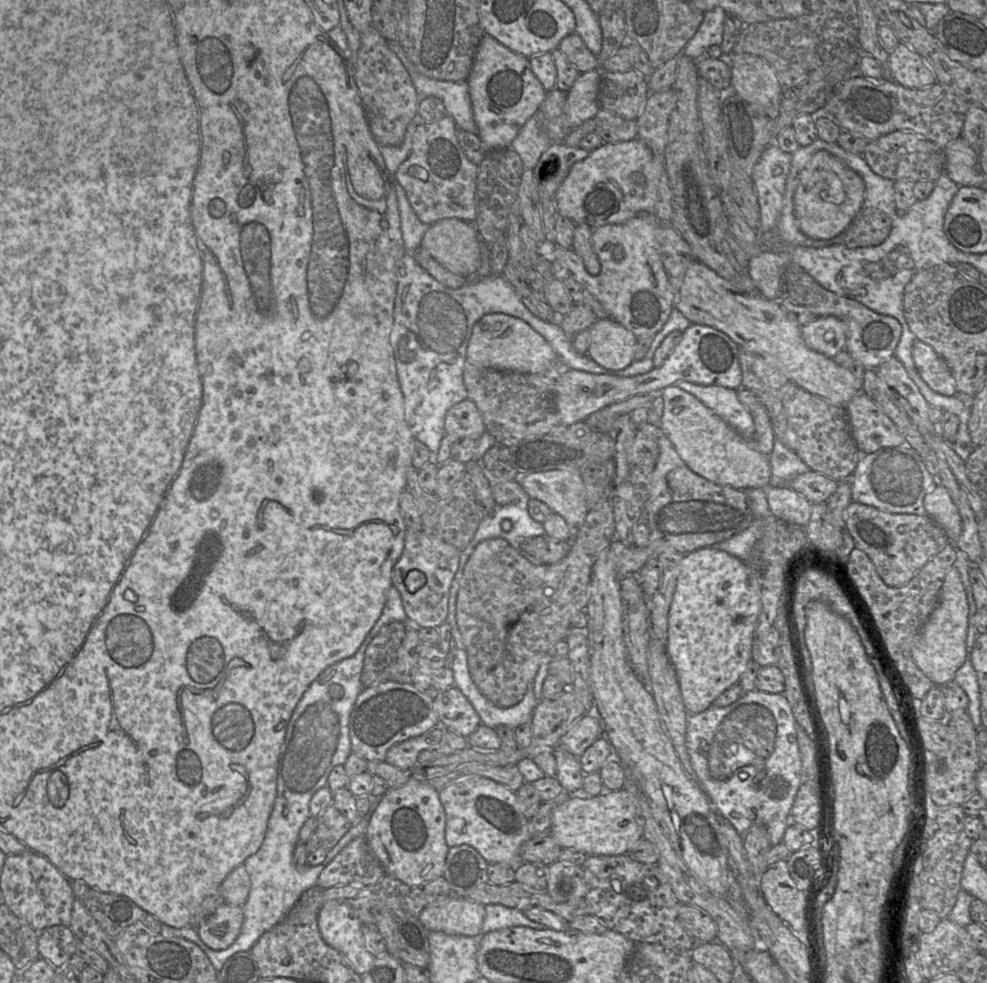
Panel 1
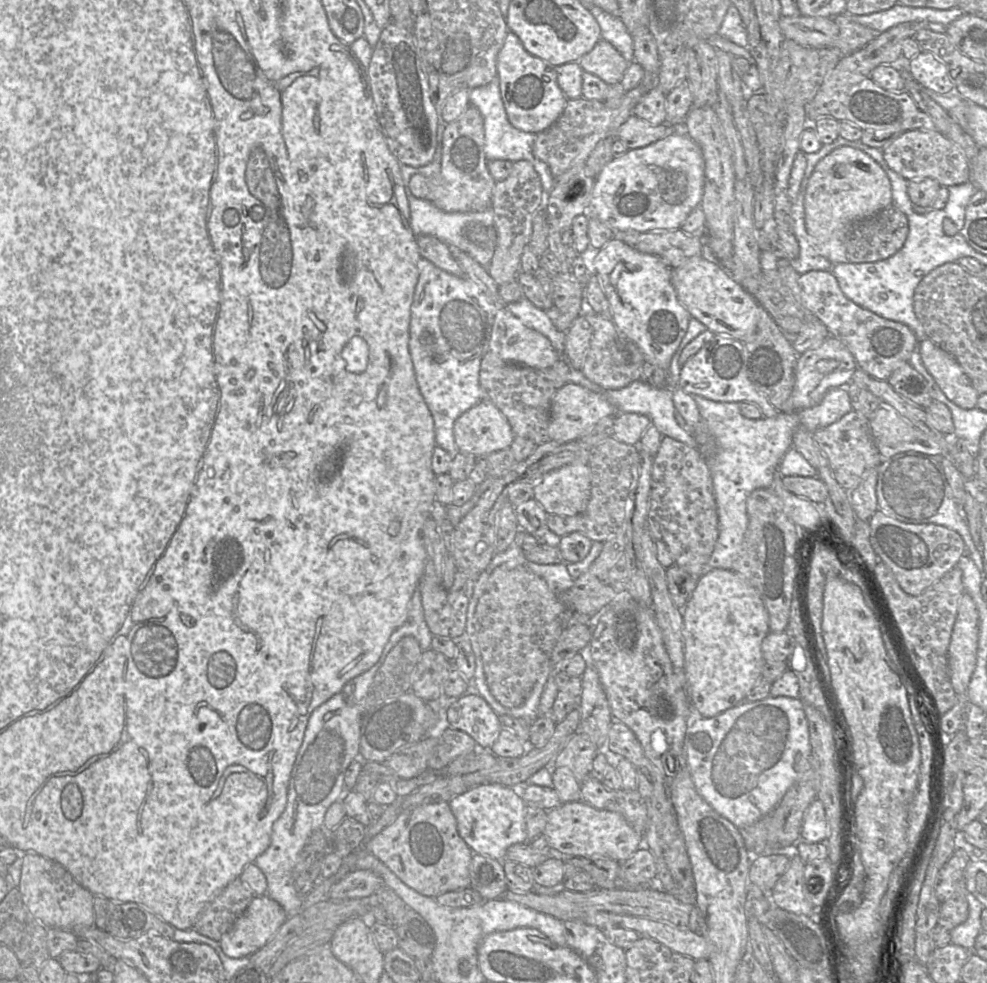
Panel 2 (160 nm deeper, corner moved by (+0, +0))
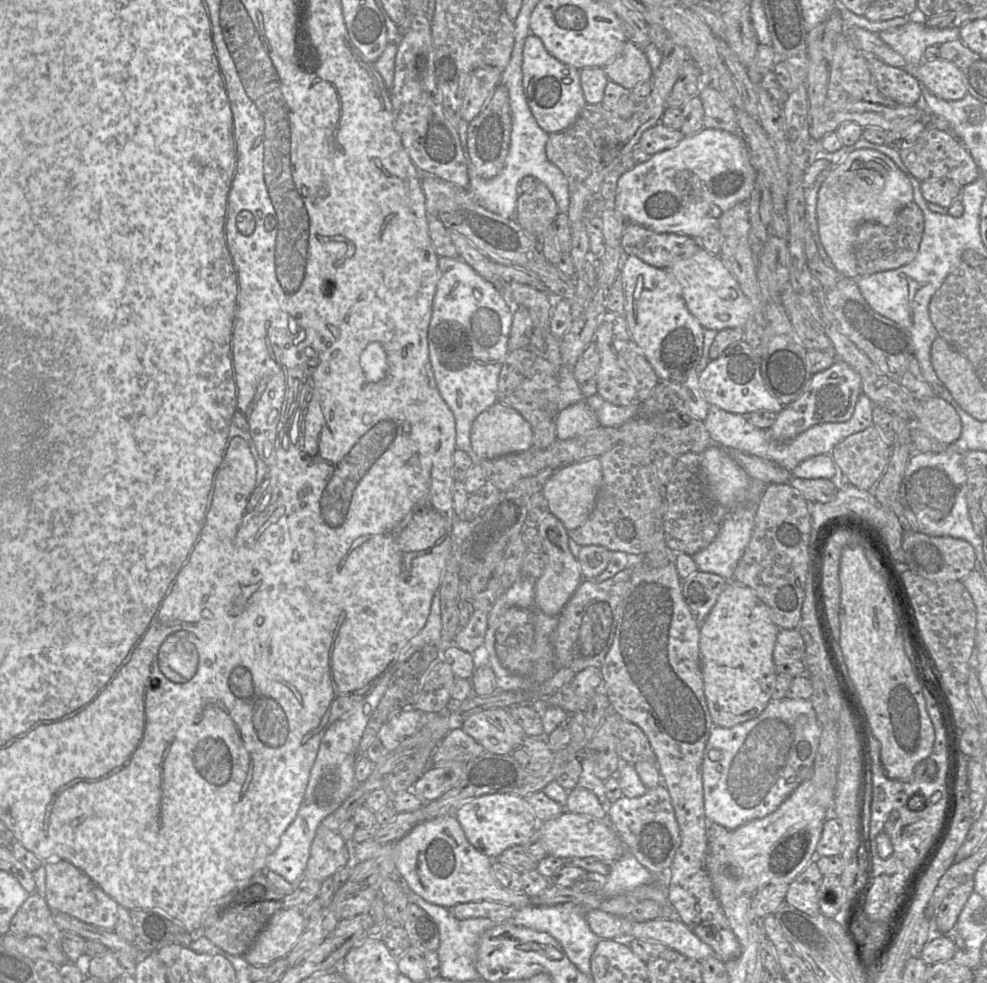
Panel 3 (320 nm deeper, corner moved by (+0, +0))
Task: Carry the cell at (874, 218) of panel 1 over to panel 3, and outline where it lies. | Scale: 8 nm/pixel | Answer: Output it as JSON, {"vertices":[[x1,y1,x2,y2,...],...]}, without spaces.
{"vertices":[[913,201,898,211,896,221,890,226,875,222,860,224,855,231,855,255,859,276,896,269,913,261,918,254,923,231,923,212]]}

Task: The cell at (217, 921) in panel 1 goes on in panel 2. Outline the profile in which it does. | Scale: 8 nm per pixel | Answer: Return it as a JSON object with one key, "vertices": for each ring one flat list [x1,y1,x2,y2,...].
{"vertices":[[267,895,256,896,233,927,219,940,222,951,230,957,251,956,264,947,289,918,284,908]]}

